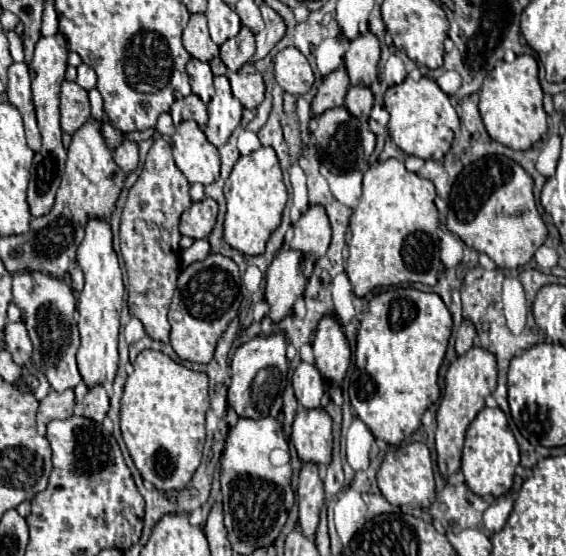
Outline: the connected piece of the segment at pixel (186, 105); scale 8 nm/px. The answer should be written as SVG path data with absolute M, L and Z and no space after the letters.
M194 93L174 101L172 107L170 107L170 115L174 119L174 125L178 125L186 119L194 119L200 127L204 127L206 121L208 121L206 103L202 103L202 99L198 99L198 95L194 95Z

